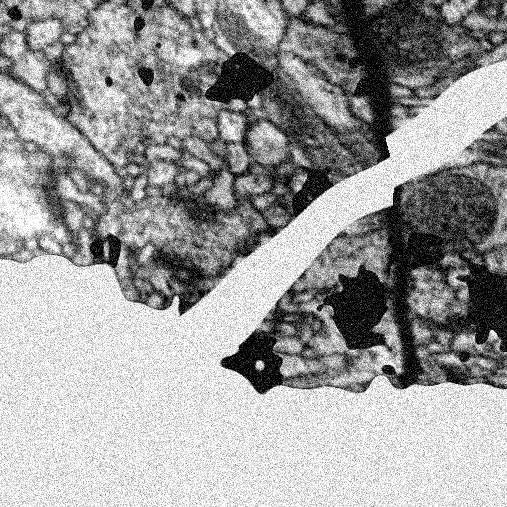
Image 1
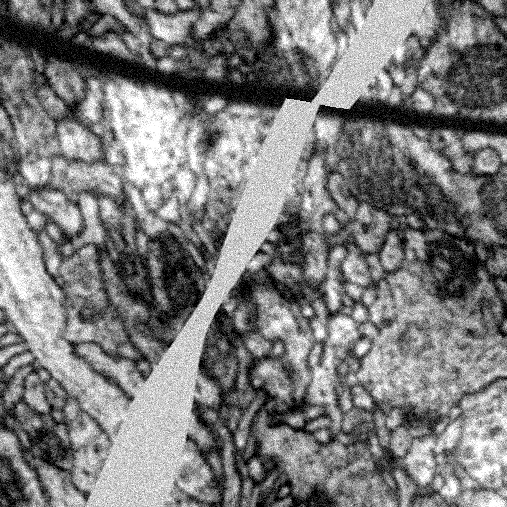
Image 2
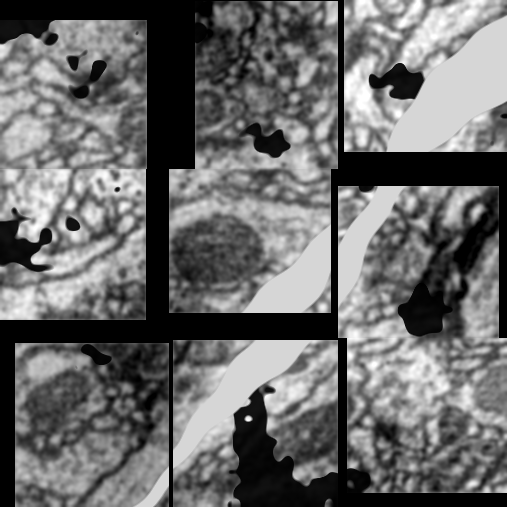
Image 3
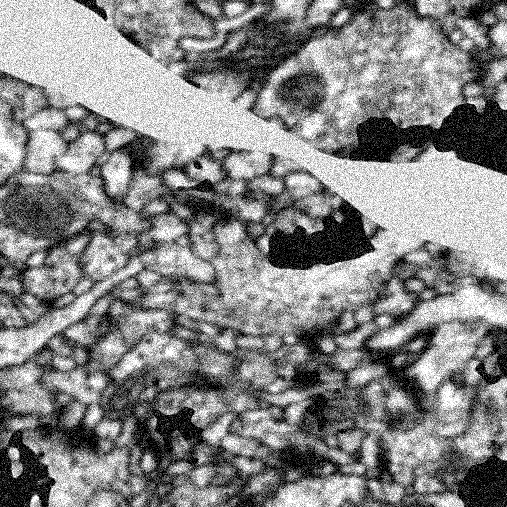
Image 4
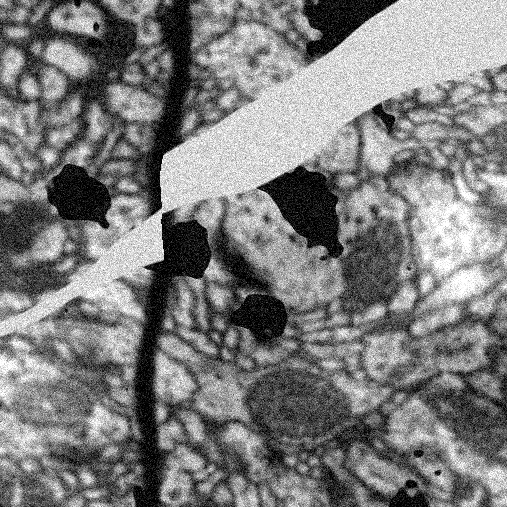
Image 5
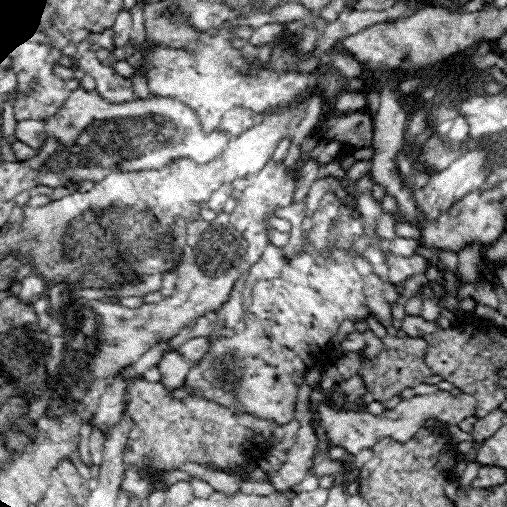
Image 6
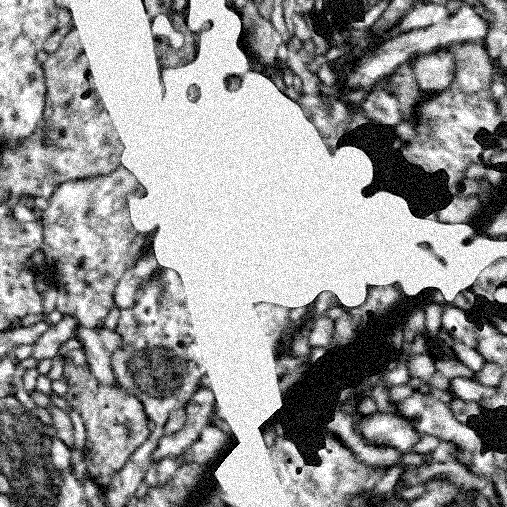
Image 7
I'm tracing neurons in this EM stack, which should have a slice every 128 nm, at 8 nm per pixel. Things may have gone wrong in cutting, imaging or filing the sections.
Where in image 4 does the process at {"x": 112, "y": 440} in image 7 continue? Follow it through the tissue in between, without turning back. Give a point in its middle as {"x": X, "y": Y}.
{"x": 59, "y": 275}

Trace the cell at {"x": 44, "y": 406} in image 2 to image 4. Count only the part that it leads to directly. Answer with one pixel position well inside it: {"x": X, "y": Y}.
{"x": 391, "y": 490}

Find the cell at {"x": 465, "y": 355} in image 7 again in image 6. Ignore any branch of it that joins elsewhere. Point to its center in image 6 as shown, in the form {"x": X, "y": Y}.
{"x": 22, "y": 151}

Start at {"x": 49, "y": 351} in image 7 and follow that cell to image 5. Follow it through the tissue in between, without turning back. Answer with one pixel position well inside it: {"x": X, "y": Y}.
{"x": 434, "y": 131}

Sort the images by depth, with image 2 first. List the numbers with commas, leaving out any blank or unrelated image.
2, 1, 4, 3, 6, 5, 7

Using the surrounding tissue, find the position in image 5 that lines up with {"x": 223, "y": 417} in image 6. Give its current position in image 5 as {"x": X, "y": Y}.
{"x": 408, "y": 216}

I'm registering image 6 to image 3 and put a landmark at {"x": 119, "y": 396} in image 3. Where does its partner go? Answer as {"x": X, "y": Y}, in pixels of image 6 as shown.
{"x": 35, "y": 302}

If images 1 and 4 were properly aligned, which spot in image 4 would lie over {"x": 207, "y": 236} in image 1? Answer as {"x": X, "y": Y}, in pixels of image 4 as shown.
{"x": 268, "y": 291}

